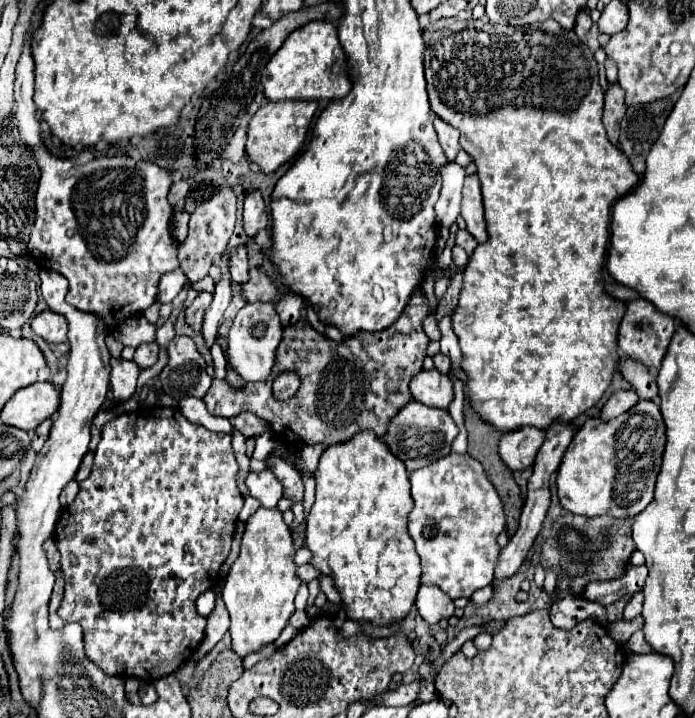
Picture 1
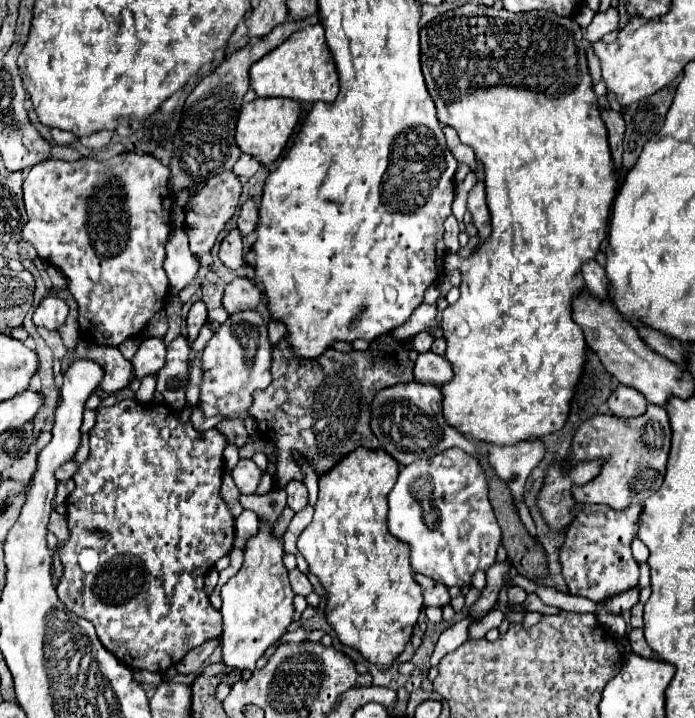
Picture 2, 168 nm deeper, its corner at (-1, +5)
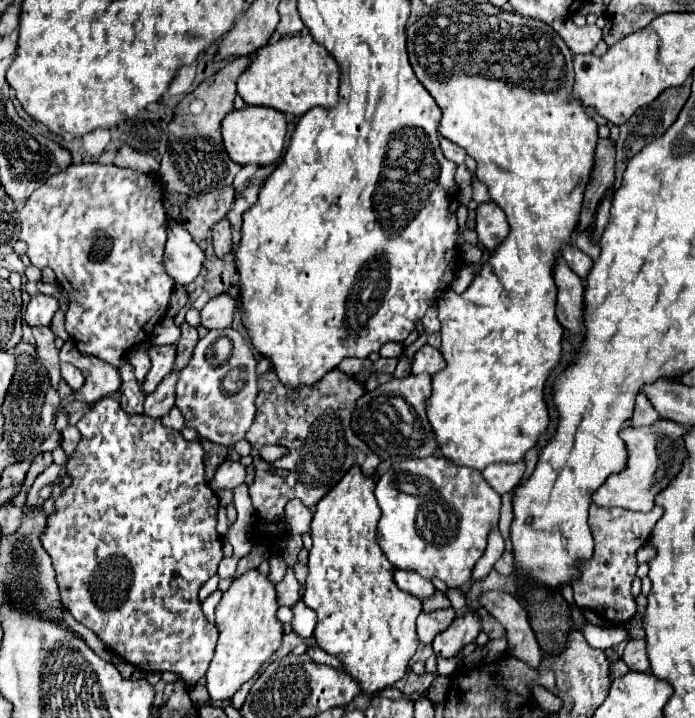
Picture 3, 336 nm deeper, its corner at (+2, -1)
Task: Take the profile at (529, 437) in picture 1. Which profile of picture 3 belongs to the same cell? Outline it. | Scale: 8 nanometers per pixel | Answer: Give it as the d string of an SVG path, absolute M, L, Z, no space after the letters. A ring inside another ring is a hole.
M518 461L518 463L494 463L494 465L488 465L484 471L482 471L482 477L484 481L500 495L512 491L522 475L524 475L524 461Z

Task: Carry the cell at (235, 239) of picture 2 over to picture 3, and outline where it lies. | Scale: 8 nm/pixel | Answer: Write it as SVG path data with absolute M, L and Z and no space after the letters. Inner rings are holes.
M226 217L222 219L222 223L216 223L216 227L212 227L212 245L214 245L214 251L220 259L224 259L232 251L230 223Z

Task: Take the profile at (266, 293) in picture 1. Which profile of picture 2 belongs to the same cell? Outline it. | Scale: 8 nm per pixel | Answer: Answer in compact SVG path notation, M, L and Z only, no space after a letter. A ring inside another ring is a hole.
M235 277L227 287L223 295L223 305L229 313L255 309L261 301L261 289L247 277Z

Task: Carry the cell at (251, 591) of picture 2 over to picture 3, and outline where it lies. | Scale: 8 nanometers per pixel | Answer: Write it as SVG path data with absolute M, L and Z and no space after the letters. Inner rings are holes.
M256 569L246 571L242 577L234 579L228 591L224 591L218 607L216 607L216 627L218 627L218 643L214 659L206 671L206 689L210 699L226 701L250 681L264 661L272 657L272 653L280 647L282 641L282 623L276 619L278 603L274 585L266 575L260 575Z

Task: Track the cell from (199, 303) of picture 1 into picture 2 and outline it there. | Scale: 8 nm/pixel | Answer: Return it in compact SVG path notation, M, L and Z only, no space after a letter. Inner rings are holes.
M203 301L193 303L189 315L187 315L187 331L189 331L189 343L193 343L199 335L201 325L207 321L207 305Z

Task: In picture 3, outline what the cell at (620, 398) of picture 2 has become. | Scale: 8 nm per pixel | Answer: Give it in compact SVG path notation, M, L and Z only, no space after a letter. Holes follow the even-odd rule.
M644 393L638 395L636 399L636 409L634 409L634 415L632 419L628 421L628 425L632 427L642 427L642 425L652 425L660 419L660 413L656 413L656 409L652 407L652 403L648 401L648 397Z

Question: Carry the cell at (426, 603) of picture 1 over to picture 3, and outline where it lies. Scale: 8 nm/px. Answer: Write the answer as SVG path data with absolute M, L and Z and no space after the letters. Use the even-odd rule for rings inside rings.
M396 569L394 571L394 581L396 585L402 589L402 591L408 591L420 599L424 597L430 597L434 593L434 585L430 583L430 579L424 579L412 571L400 571Z

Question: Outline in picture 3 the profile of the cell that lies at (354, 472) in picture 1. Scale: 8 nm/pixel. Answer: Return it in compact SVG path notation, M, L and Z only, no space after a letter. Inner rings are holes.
M352 467L348 475L344 475L332 491L320 499L312 519L312 549L308 557L308 579L302 601L316 611L316 629L314 639L318 647L340 659L342 669L360 685L364 695L374 695L386 687L398 683L408 669L408 661L412 659L418 637L416 637L416 617L422 611L422 601L406 591L398 589L392 579L392 563L380 553L376 543L376 525L380 519L380 507L374 497L374 479L364 477L360 467Z

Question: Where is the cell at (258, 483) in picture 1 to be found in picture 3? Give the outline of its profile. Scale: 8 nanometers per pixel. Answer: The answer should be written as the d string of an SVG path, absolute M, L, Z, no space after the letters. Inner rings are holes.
M224 461L216 469L216 473L214 473L212 481L208 481L208 485L210 485L212 491L236 489L238 485L244 483L244 479L246 479L246 469L240 461Z

